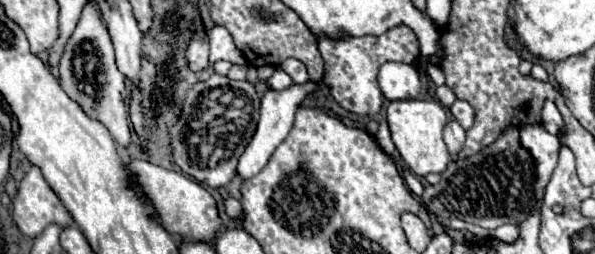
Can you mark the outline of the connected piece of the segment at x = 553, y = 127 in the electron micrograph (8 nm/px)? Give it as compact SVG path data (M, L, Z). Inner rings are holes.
M545 102L543 106L543 128L549 132L549 134L557 134L559 128L563 126L563 118L557 110L557 106L553 102Z

